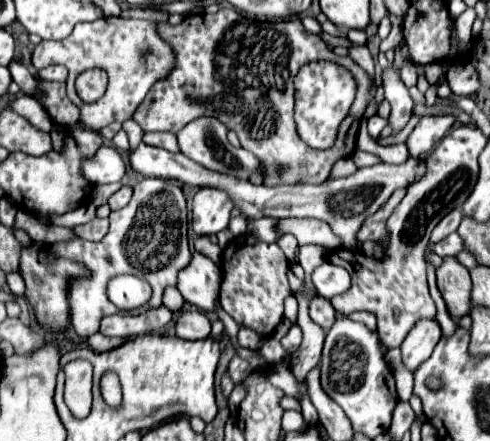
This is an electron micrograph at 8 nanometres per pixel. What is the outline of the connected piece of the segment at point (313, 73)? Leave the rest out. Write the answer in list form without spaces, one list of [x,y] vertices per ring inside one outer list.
[[[320,60],[320,62],[306,64],[298,72],[294,84],[296,84],[296,116],[294,118],[296,118],[300,138],[312,148],[320,148],[320,150],[330,148],[336,138],[336,130],[340,122],[344,120],[350,104],[354,102],[354,94],[356,94],[354,78],[350,76],[348,70],[340,68],[338,64]]]

